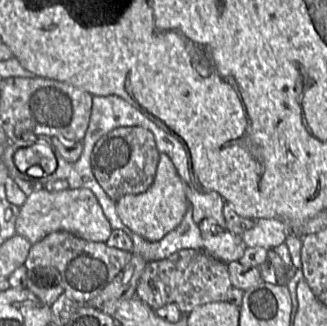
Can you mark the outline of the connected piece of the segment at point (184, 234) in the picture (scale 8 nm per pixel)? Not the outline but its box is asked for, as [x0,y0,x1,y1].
[131,204,203,262]

